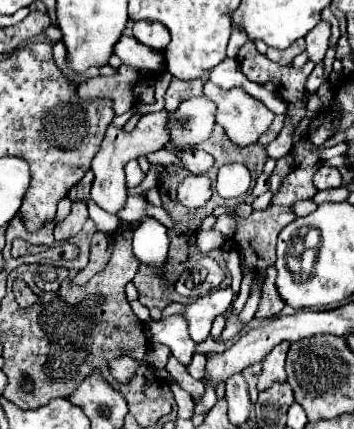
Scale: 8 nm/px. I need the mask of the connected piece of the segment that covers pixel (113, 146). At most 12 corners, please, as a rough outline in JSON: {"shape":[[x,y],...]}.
{"shape":[[168,113],[130,133],[106,129],[92,161],[92,199],[108,213],[126,203],[124,165],[168,143]]}

